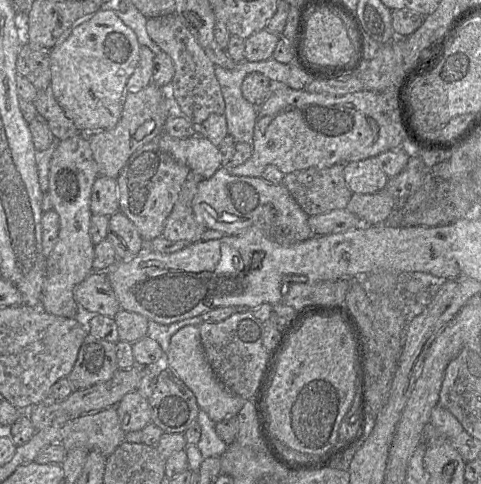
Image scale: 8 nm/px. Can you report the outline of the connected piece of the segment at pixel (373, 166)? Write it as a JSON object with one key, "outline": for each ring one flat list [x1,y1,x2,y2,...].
{"outline":[[376,157,346,163,344,177,352,193,373,194,386,188,389,177]]}

